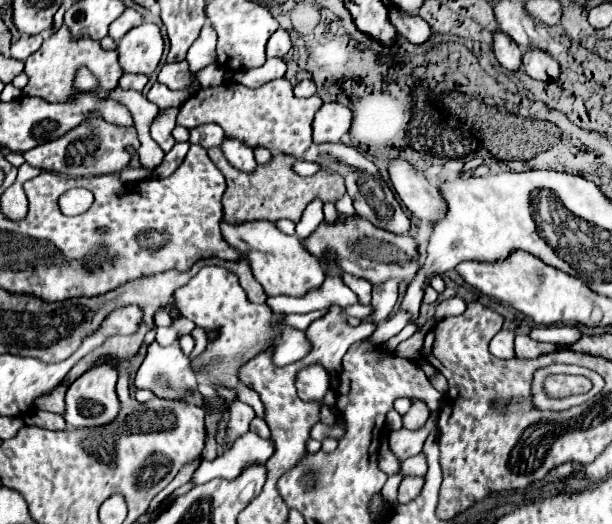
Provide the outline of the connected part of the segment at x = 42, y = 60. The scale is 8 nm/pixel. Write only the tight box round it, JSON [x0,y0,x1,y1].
[22,24,124,102]

